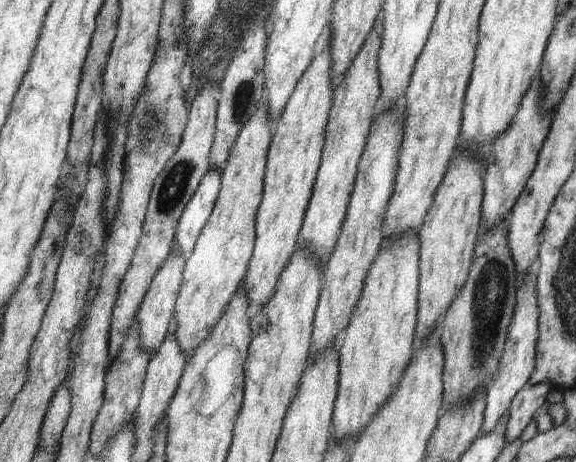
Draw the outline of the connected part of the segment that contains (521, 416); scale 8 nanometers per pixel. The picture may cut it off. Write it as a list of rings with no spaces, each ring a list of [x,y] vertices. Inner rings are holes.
[[[548,383],[524,385],[514,395],[506,412],[507,419],[503,430],[506,445],[518,439],[526,425],[541,412],[549,401],[548,394],[551,388]]]

